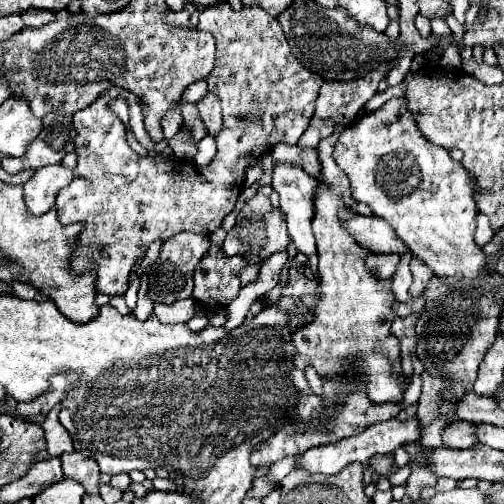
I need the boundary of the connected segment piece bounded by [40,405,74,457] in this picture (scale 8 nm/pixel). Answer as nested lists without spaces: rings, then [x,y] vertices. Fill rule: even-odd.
[[[54,405],[50,409],[50,413],[46,413],[46,419],[40,423],[40,427],[44,429],[48,457],[60,457],[64,453],[72,453],[74,451],[68,431],[58,421],[58,413],[60,413],[60,405]]]

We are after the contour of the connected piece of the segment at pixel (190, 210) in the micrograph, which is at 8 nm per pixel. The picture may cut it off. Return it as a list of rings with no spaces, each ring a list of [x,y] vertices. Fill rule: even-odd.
[[[222,3],[222,9],[204,9],[200,13],[200,31],[210,31],[216,37],[218,55],[216,55],[216,67],[206,77],[208,91],[218,95],[222,103],[222,131],[216,137],[218,153],[212,159],[210,167],[198,167],[194,163],[186,163],[176,157],[168,155],[148,155],[140,157],[134,153],[126,143],[126,127],[122,121],[108,109],[106,101],[112,97],[118,97],[116,91],[104,91],[88,109],[82,109],[74,115],[72,125],[76,129],[76,155],[78,155],[78,167],[74,169],[72,183],[60,191],[56,199],[56,211],[62,223],[78,223],[86,221],[86,231],[78,239],[78,251],[74,253],[72,269],[84,273],[84,271],[96,271],[98,267],[98,279],[96,287],[98,293],[108,295],[124,295],[128,289],[128,275],[132,265],[136,265],[150,243],[156,239],[168,239],[176,233],[190,231],[200,235],[214,233],[224,217],[234,209],[240,189],[244,187],[244,175],[246,167],[252,159],[260,159],[276,143],[296,145],[304,129],[308,127],[312,119],[312,109],[316,101],[316,93],[320,91],[322,77],[308,71],[290,51],[290,45],[284,37],[284,31],[280,29],[280,23],[268,17],[264,9],[242,9],[232,13],[232,23],[226,19],[226,11],[230,5]],[[202,15],[212,15],[210,23],[208,19],[202,21]]]

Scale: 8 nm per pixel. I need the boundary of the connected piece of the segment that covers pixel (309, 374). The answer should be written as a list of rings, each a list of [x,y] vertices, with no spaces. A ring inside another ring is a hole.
[[[304,369],[304,375],[306,375],[306,381],[308,381],[308,385],[312,387],[312,391],[314,393],[320,393],[322,391],[322,379],[320,379],[320,375],[316,373],[316,369]]]

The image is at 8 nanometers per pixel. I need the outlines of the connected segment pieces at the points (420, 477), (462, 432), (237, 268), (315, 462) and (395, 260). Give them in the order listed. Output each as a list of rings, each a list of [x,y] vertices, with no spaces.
[[[412,465],[412,475],[406,483],[406,495],[412,501],[420,501],[420,489],[422,487],[434,487],[436,485],[436,475],[420,465]]]
[[[454,421],[446,425],[442,441],[444,441],[444,447],[450,447],[450,449],[468,449],[478,443],[474,437],[474,427],[468,421]]]
[[[212,245],[194,273],[194,299],[206,307],[226,307],[240,291],[240,273],[248,265],[242,255],[224,257],[222,249]]]
[[[418,417],[406,419],[406,421],[398,421],[398,419],[390,419],[384,423],[376,423],[370,425],[366,431],[346,437],[338,443],[330,443],[330,445],[322,445],[322,447],[312,447],[310,451],[306,451],[304,455],[298,457],[296,467],[300,469],[308,469],[310,473],[322,473],[322,475],[336,475],[340,473],[346,465],[360,461],[360,463],[368,463],[368,459],[372,455],[386,455],[392,453],[396,447],[408,443],[408,441],[418,441],[420,439],[420,421]]]
[[[370,253],[366,263],[368,263],[368,269],[372,269],[374,277],[388,279],[398,269],[400,255],[396,255],[396,253]]]

